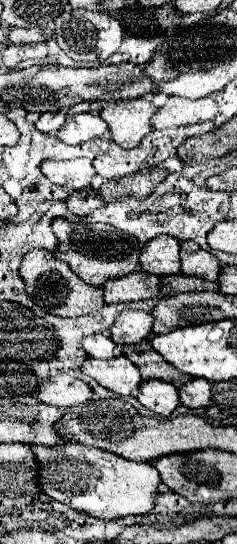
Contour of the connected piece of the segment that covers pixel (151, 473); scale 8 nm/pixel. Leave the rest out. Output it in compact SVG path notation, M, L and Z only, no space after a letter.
M67 442L57 448L31 446L39 462L39 484L41 490L89 516L103 520L115 520L129 514L149 514L159 498L161 476L153 464L123 460L111 452L83 446L77 442Z

